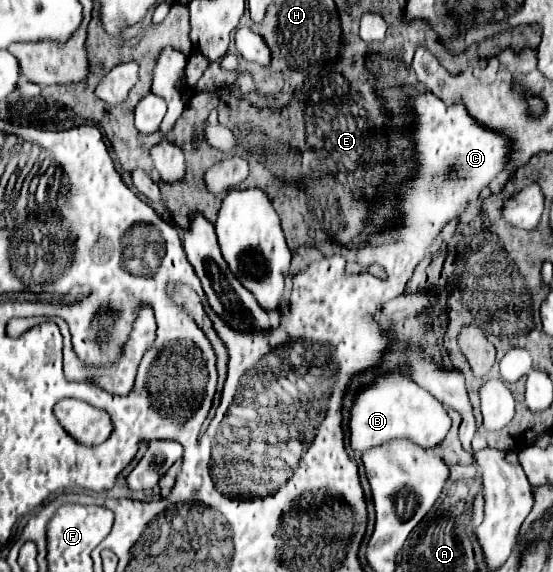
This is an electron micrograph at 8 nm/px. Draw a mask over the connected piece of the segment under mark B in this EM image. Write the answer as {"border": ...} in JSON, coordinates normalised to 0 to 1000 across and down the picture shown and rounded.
{"border":[[[707,650],[682,654],[671,668],[664,668],[653,678],[635,717],[631,745],[635,745],[635,783],[649,794],[718,766],[743,769],[765,787],[783,787],[805,769],[816,748],[816,731],[805,710],[790,703],[772,682],[765,682],[729,654]]]}

